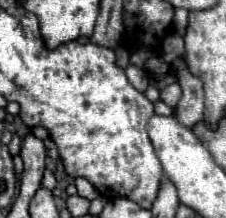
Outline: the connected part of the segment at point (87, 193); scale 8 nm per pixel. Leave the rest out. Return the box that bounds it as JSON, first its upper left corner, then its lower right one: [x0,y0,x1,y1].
[74,177,98,201]

